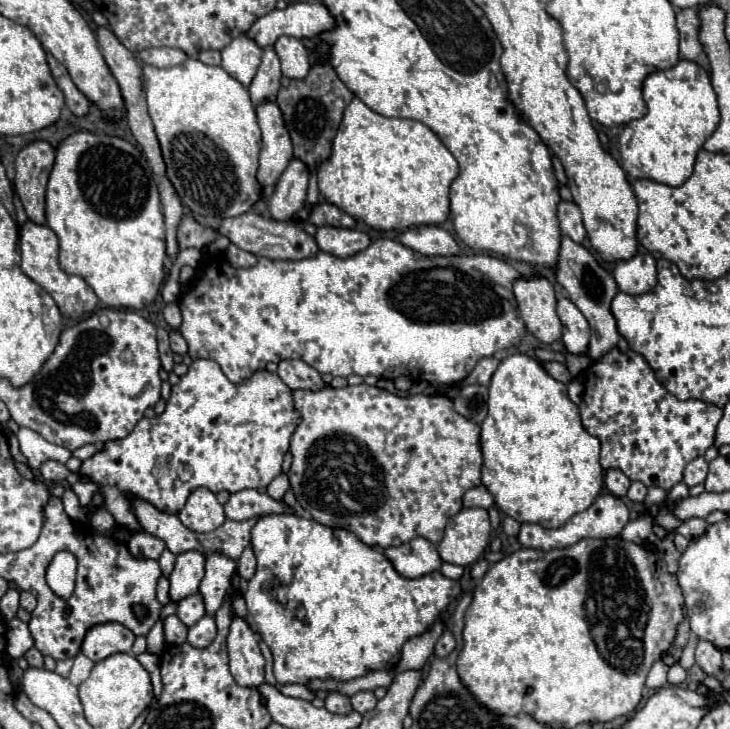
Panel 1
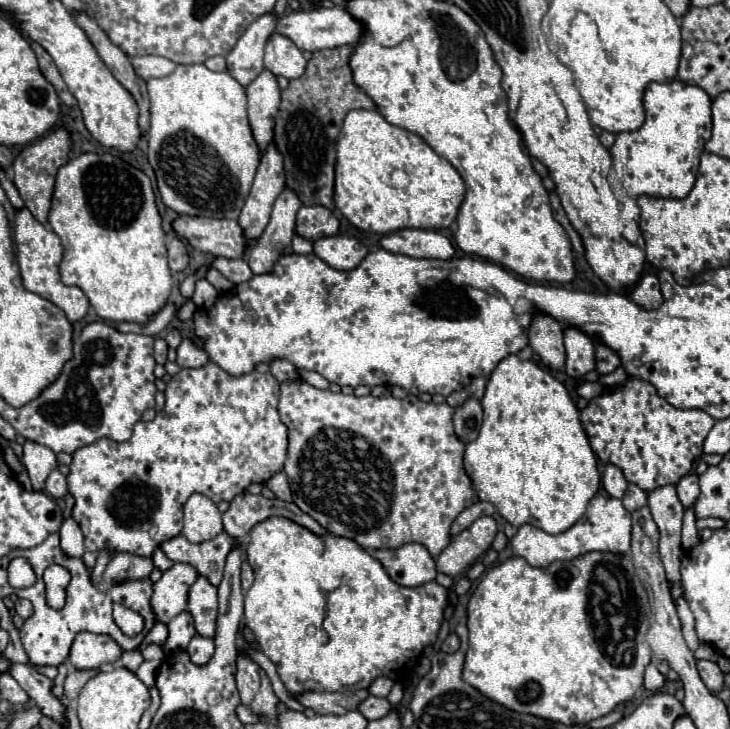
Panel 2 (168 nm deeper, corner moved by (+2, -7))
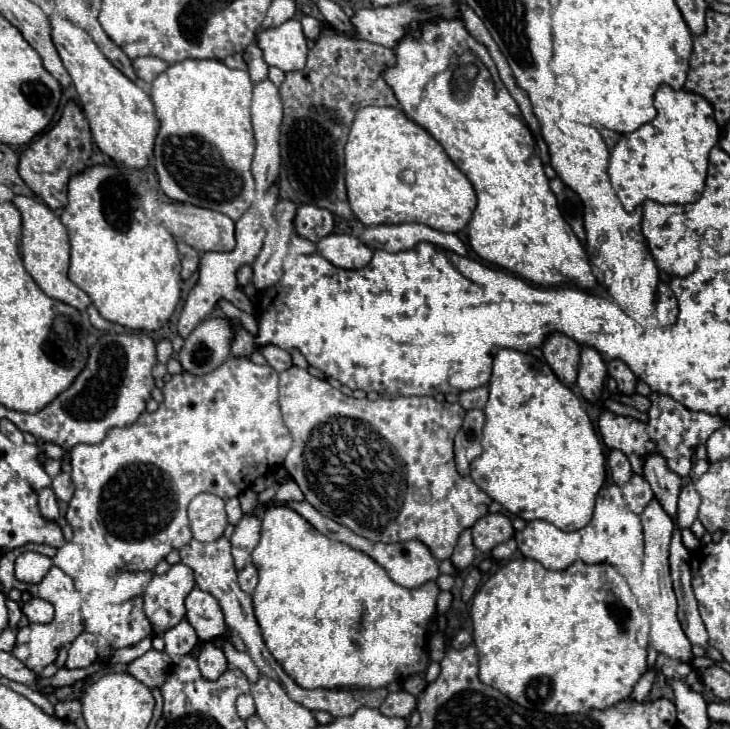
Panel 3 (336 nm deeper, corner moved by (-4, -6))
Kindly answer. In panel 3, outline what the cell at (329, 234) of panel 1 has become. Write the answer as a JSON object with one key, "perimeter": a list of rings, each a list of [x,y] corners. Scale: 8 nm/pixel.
{"perimeter":[[[329,234],[317,242],[317,252],[333,266],[355,270],[365,268],[371,262],[373,250],[359,238],[349,234]]]}

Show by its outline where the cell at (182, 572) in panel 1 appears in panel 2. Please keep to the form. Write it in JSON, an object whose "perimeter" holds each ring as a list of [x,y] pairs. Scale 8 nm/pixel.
{"perimeter":[[[175,563],[157,583],[153,583],[151,609],[159,623],[169,623],[175,615],[187,609],[187,589],[197,577],[199,575],[191,565]]]}

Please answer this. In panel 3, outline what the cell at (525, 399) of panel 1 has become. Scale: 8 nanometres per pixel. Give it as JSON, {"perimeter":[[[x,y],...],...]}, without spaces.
{"perimeter":[[[511,348],[499,350],[493,360],[485,416],[483,452],[471,466],[471,478],[475,484],[491,500],[499,502],[513,516],[519,516],[527,522],[547,520],[565,532],[573,532],[589,524],[597,492],[605,484],[606,460],[601,442],[581,400],[555,378],[551,368],[531,354]]]}

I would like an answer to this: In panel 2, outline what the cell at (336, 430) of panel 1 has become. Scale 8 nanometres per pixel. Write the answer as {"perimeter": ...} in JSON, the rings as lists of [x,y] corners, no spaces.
{"perimeter":[[[287,381],[281,383],[281,395],[279,395],[279,415],[281,421],[287,425],[289,429],[289,447],[287,447],[287,459],[285,459],[285,473],[293,491],[293,503],[305,511],[307,515],[311,515],[315,521],[319,521],[329,533],[339,535],[339,537],[347,537],[357,541],[363,549],[395,549],[399,545],[405,543],[421,543],[423,547],[427,547],[427,551],[437,557],[451,541],[449,537],[449,527],[455,521],[455,517],[467,509],[469,505],[477,503],[479,497],[471,487],[471,481],[463,469],[463,451],[465,445],[455,437],[453,431],[453,407],[449,407],[447,403],[439,405],[439,403],[425,403],[415,395],[407,395],[403,399],[395,399],[391,395],[387,397],[355,397],[355,395],[343,395],[343,393],[333,393],[333,391],[321,391],[311,387],[305,381]]]}

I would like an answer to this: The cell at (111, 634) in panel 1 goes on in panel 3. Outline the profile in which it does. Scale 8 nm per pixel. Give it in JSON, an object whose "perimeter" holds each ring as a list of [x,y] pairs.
{"perimeter":[[[89,632],[79,634],[69,648],[69,656],[67,656],[67,668],[87,668],[93,662],[97,662],[97,644],[95,644],[95,636]]]}

